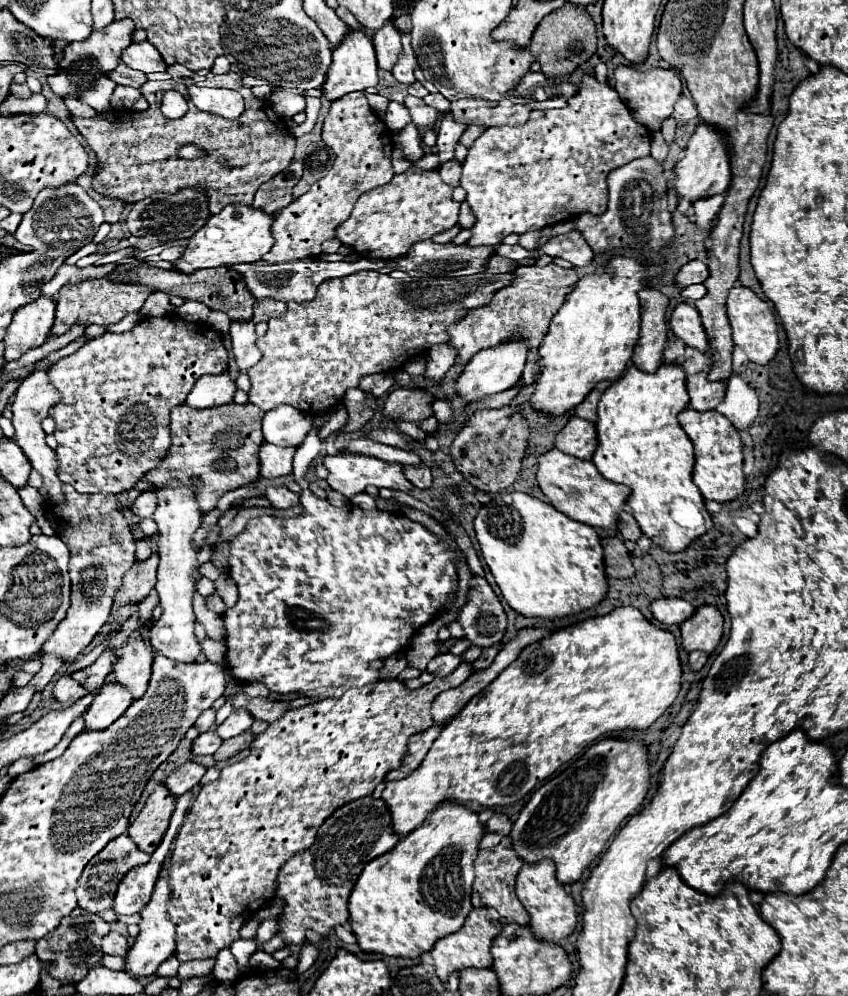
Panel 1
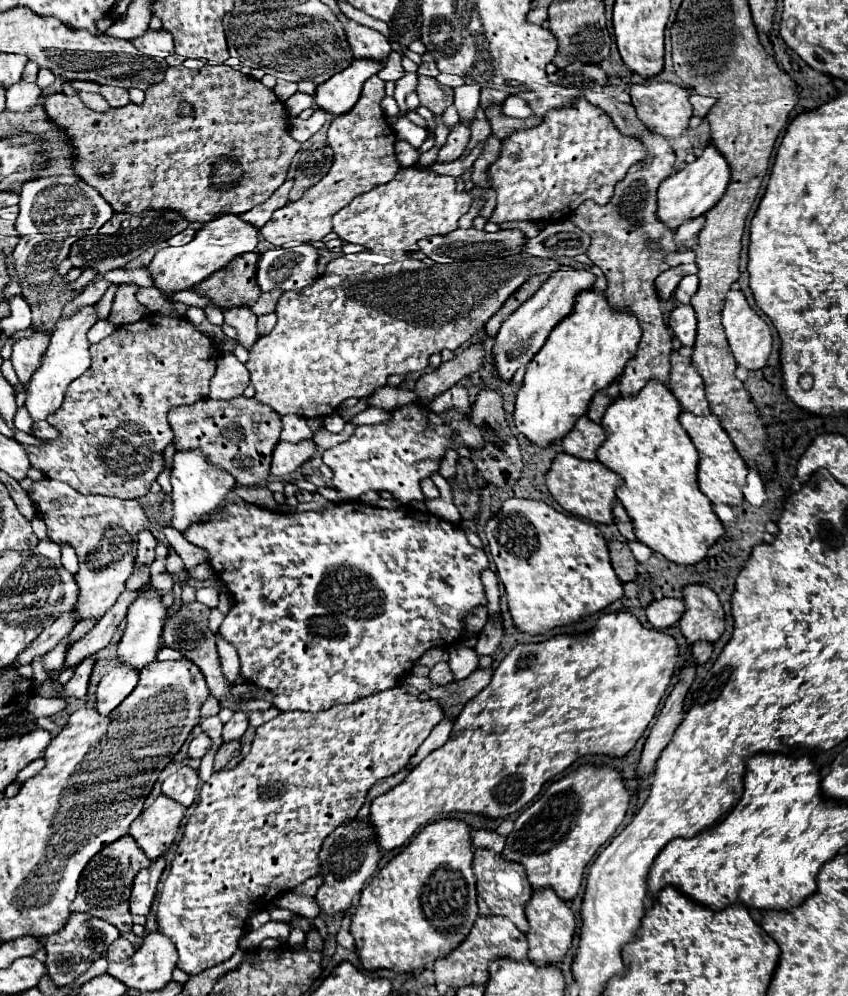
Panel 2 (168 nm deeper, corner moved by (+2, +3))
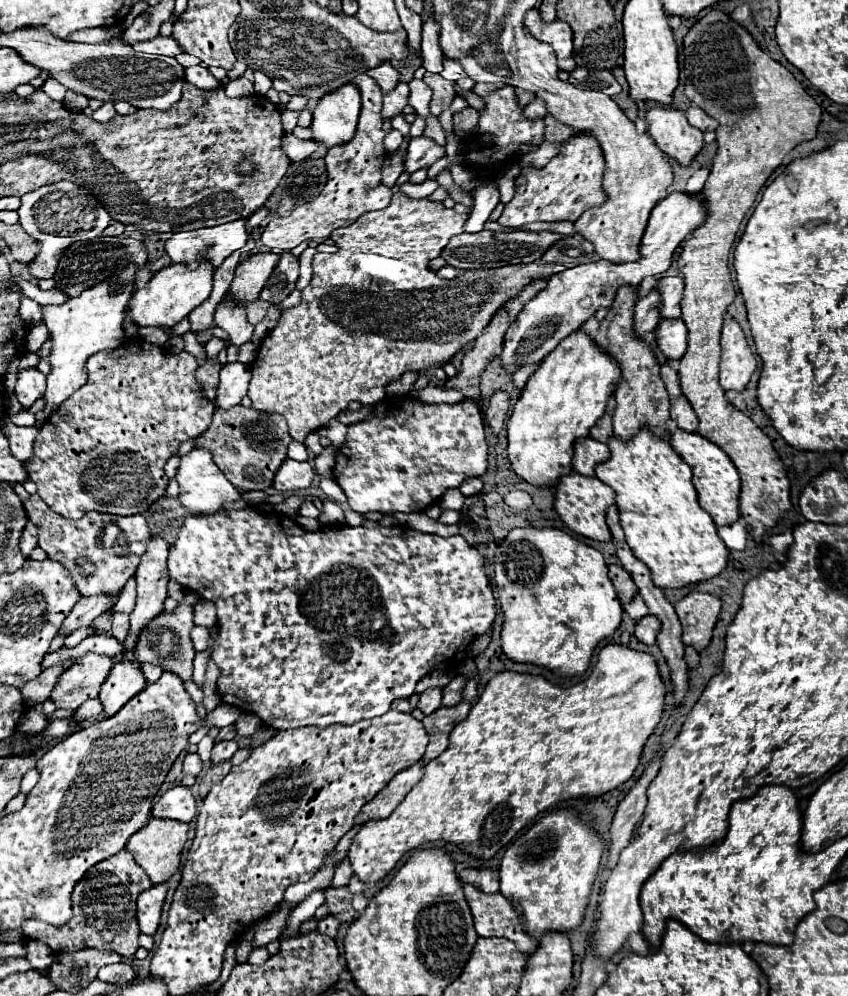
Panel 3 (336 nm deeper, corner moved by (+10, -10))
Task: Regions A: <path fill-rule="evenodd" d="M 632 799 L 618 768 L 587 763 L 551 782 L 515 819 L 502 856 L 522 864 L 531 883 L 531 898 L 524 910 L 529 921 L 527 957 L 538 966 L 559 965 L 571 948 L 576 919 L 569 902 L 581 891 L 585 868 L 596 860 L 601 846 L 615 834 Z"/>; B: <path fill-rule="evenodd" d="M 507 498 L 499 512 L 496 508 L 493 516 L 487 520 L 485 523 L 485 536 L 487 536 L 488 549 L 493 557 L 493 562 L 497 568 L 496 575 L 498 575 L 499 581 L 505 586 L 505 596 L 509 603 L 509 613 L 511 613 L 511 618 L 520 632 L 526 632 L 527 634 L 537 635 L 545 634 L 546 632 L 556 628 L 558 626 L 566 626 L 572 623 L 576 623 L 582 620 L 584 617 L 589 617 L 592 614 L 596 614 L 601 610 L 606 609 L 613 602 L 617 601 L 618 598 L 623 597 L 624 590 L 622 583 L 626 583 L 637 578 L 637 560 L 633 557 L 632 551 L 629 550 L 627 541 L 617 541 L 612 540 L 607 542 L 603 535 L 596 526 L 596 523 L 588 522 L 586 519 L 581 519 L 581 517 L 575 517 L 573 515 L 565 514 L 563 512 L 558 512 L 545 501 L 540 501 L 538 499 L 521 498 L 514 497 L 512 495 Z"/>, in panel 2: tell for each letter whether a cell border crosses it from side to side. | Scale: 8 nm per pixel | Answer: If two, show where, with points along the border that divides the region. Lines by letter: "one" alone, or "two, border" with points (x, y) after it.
A: two, border (532, 889), (550, 887), (562, 899), (568, 902)
B: two, border (608, 542), (609, 561), (614, 574), (621, 583)

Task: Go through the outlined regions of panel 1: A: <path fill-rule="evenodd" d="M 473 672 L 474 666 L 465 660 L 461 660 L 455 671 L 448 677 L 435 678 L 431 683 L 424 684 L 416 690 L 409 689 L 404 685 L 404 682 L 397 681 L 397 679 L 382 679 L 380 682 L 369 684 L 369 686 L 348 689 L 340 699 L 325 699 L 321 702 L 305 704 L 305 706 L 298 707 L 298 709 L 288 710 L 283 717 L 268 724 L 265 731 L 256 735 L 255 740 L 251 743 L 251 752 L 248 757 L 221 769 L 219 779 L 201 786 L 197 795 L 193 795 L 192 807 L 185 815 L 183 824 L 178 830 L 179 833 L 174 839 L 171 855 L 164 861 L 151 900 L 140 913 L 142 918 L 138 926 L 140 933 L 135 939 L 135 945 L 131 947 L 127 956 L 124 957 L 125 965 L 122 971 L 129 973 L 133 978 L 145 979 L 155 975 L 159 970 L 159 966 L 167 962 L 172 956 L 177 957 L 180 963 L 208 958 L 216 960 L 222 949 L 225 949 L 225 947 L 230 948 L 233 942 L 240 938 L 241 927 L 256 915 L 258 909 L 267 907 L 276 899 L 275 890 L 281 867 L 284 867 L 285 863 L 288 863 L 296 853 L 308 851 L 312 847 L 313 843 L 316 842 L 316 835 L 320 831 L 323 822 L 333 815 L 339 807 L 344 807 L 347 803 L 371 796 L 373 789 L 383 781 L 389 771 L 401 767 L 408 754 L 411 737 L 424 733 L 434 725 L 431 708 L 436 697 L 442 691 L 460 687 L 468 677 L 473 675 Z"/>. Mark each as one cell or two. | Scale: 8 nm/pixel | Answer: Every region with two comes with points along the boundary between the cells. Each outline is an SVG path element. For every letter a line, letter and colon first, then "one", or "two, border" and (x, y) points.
A: two, border (169, 857), (170, 895), (166, 912), (175, 930), (174, 955)

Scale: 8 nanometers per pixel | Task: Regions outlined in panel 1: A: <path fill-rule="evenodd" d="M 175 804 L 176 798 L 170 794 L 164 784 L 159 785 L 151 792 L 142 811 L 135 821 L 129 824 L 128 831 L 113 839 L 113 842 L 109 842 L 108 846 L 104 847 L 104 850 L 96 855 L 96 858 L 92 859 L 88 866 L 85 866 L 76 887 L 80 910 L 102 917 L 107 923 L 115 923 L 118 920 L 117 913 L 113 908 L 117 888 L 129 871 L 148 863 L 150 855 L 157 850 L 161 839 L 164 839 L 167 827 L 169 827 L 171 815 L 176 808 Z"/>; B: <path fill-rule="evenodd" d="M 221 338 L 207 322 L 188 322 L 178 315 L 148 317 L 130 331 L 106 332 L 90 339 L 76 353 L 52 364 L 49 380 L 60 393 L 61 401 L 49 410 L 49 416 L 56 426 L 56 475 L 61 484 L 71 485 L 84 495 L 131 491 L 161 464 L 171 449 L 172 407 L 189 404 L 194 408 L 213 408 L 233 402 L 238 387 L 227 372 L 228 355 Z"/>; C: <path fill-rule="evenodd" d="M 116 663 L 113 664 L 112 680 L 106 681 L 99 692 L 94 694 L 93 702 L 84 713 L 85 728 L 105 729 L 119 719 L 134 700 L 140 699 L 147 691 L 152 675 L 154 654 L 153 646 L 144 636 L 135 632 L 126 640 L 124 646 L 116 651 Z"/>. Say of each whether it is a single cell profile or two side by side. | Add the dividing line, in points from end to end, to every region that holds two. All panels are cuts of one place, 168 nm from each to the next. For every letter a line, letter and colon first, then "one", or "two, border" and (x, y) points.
A: two, border (126, 831), (136, 846), (149, 855)
B: two, border (226, 372), (201, 376), (186, 396), (185, 403)
C: two, border (111, 680), (121, 682), (134, 699)

